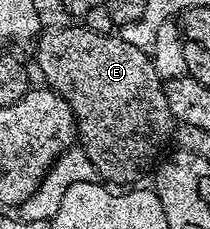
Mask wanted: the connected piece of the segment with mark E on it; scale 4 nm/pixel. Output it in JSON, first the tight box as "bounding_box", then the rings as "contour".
{"bounding_box":[34,26,174,186],"contour":[[[85,26],[45,31],[34,47],[44,67],[43,83],[58,93],[76,116],[78,146],[94,162],[97,177],[112,186],[132,186],[143,181],[140,179],[147,174],[148,167],[150,172],[157,163],[156,155],[170,144],[174,132],[172,111],[164,93],[165,81],[161,80],[151,55],[124,41],[119,34],[103,36]]]}

